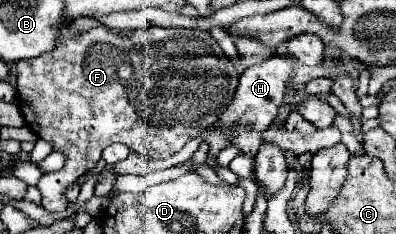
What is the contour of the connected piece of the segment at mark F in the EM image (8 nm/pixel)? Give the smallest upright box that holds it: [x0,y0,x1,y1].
[17,29,241,213]

